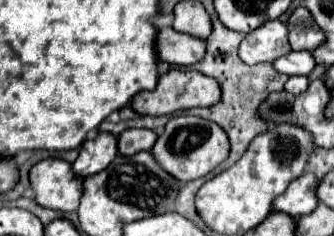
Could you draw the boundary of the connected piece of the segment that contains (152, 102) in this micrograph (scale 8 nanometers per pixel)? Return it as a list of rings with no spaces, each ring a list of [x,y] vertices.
[[[171,69],[169,73],[161,75],[157,87],[153,91],[143,91],[133,97],[133,109],[141,115],[171,115],[177,111],[193,109],[193,107],[209,107],[219,101],[219,83],[215,79],[199,73],[199,71],[179,71]]]

